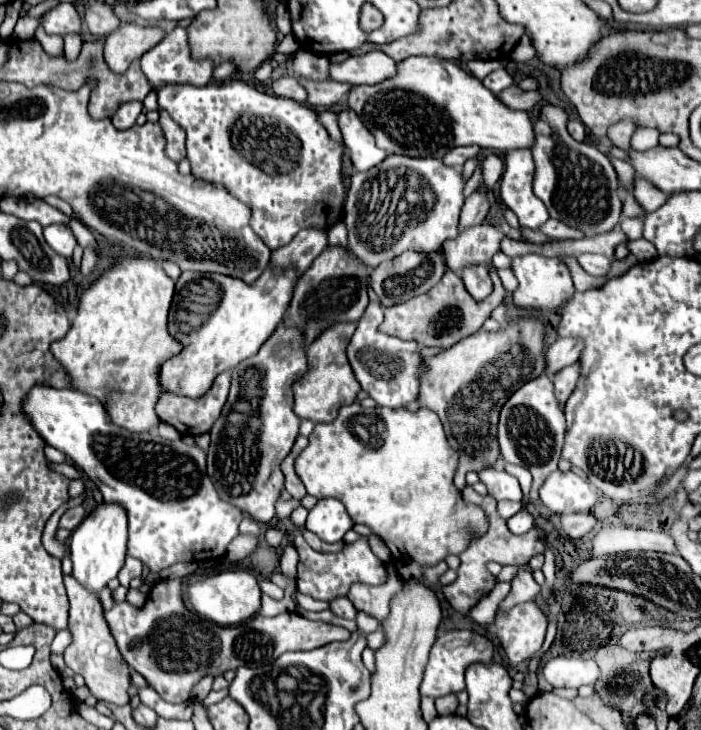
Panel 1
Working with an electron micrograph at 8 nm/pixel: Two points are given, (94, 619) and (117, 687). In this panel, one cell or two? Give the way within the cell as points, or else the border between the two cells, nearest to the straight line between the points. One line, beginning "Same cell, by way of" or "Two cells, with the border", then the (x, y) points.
Same cell, by way of (92, 668)

